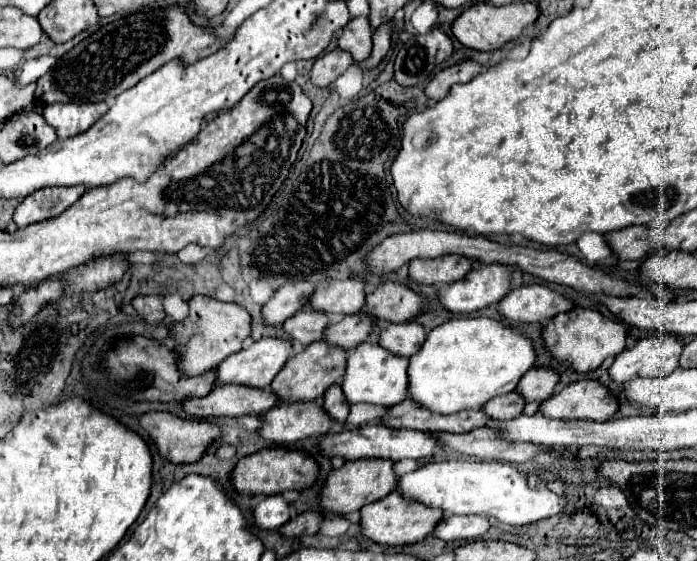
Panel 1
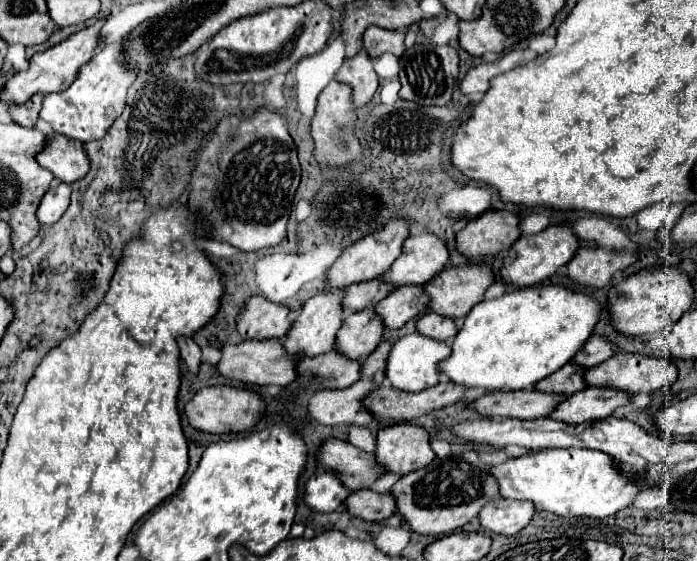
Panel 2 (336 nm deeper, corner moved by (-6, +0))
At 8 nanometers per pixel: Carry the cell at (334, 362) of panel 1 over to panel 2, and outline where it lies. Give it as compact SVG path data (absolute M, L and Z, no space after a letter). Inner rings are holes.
M374 309L348 313L336 335L334 349L348 359L366 359L382 341L384 325Z

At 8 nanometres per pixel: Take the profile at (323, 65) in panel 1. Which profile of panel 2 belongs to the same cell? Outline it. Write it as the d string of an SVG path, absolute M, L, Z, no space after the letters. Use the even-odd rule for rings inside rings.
M332 81L324 91L318 95L316 113L312 117L312 137L316 143L316 161L328 163L328 165L346 165L362 155L362 147L358 139L354 137L352 125L354 125L354 107L350 103L350 87L346 83Z

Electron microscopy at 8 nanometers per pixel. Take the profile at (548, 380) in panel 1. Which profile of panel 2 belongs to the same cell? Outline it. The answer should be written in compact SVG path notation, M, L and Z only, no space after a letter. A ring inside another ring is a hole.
M592 335L592 337L584 343L582 351L578 351L578 353L574 355L572 363L580 365L580 367L584 367L584 369L590 369L590 367L594 367L594 365L598 365L598 363L610 359L612 355L614 355L612 345L610 345L606 339L598 337L598 335Z

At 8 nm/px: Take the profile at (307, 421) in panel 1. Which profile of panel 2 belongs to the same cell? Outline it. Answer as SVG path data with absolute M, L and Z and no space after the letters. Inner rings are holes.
M440 381L434 387L428 387L420 393L400 395L400 391L392 391L392 387L378 387L364 395L362 407L376 419L394 419L394 421L412 421L422 417L434 409L452 405L462 399L464 387L456 387L454 383Z

